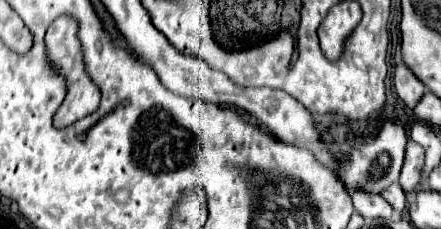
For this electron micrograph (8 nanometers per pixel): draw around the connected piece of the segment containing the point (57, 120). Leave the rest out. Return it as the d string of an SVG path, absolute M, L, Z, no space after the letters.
M60 16L58 20L54 20L50 24L50 28L46 30L44 42L46 42L46 54L50 58L48 62L50 62L52 72L66 80L68 92L66 92L66 98L64 98L65 103L62 102L56 112L56 116L54 116L54 126L56 128L66 128L66 126L72 126L74 122L82 120L84 116L92 114L99 107L101 92L96 84L88 78L88 74L84 72L82 50L80 50L80 42L76 38L76 22L72 18Z

